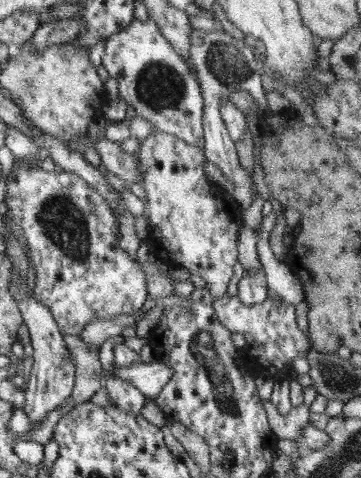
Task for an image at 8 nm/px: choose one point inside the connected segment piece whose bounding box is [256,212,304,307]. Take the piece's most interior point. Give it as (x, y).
(280, 278)

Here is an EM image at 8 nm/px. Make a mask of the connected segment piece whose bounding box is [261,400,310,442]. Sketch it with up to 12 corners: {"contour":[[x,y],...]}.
{"contour":[[269,400],[264,404],[272,430],[293,442],[310,423],[306,404],[283,416]]}

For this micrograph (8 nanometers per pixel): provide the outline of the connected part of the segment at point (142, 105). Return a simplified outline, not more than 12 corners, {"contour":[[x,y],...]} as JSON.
{"contour":[[150,16],[105,42],[119,98],[204,148],[203,96]]}

